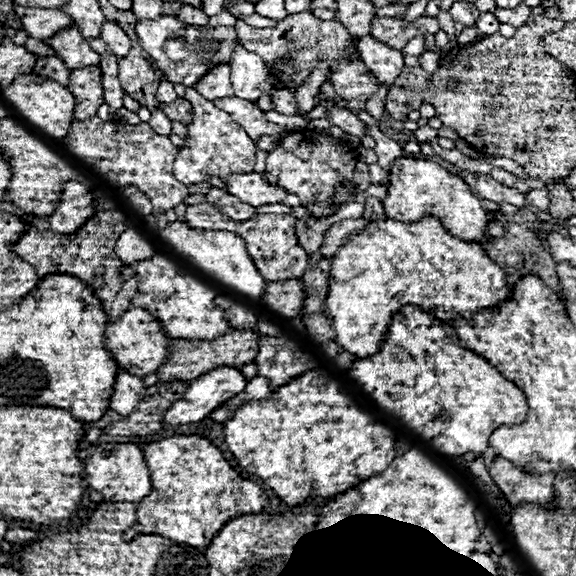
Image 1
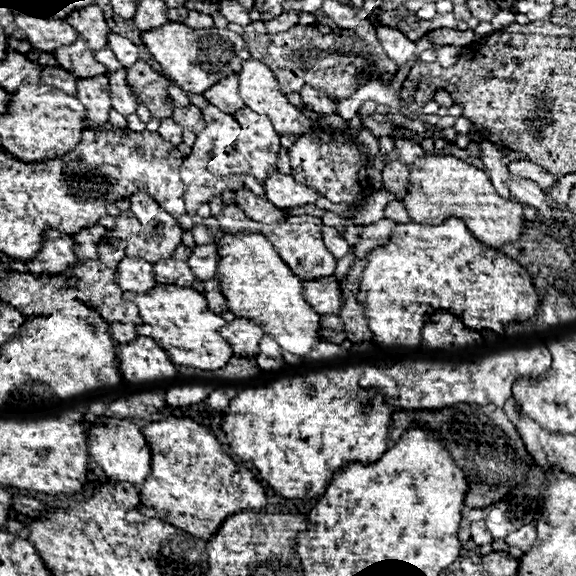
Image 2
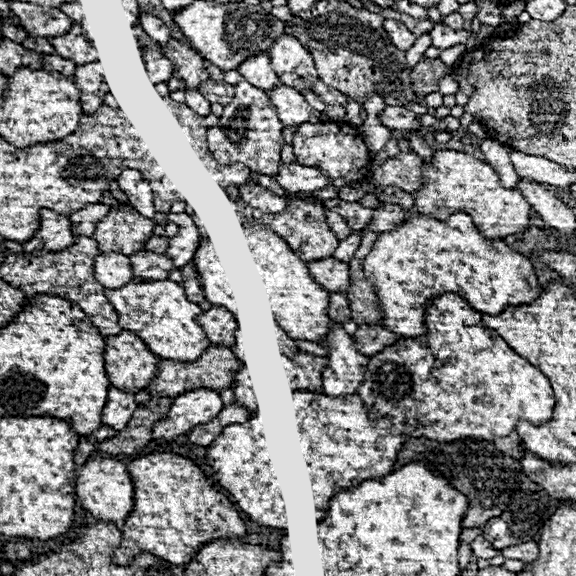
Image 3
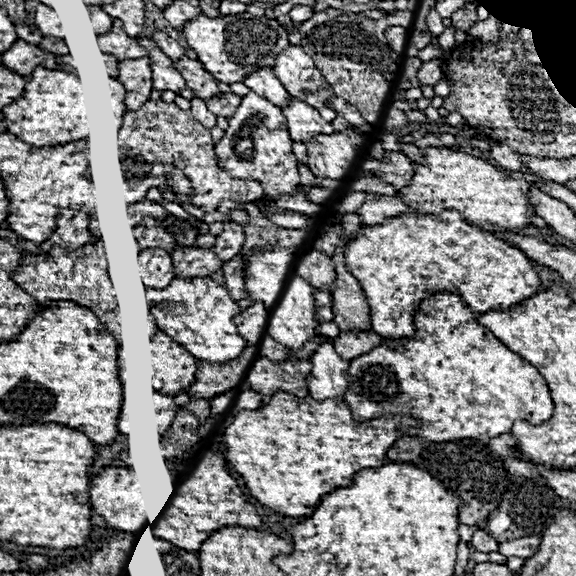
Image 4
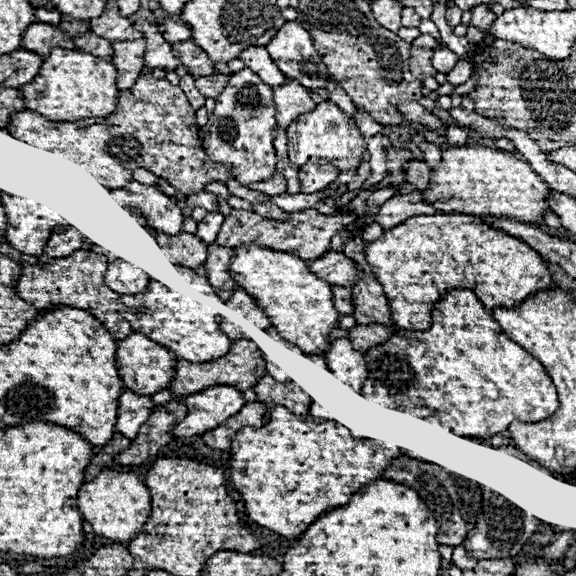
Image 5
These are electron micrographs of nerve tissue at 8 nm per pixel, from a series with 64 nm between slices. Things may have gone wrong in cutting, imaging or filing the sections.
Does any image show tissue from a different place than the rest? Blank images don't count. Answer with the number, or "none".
none

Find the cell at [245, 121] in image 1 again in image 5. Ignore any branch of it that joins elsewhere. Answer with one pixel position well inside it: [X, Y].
[292, 99]

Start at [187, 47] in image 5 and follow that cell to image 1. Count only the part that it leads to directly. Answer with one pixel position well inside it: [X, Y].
[139, 80]

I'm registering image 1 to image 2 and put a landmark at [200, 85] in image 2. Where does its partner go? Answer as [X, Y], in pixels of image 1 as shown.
[194, 81]

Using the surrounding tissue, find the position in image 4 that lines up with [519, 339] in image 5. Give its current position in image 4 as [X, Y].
[513, 345]

